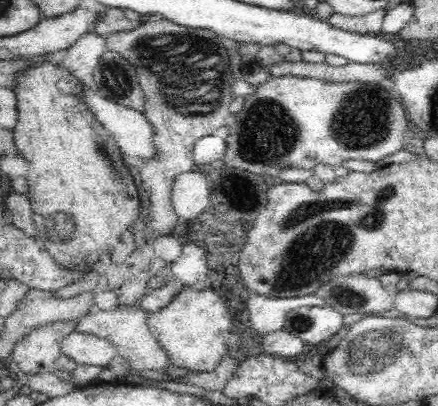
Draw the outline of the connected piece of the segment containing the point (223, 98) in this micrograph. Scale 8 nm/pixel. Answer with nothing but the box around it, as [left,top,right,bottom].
[106,18,232,236]

